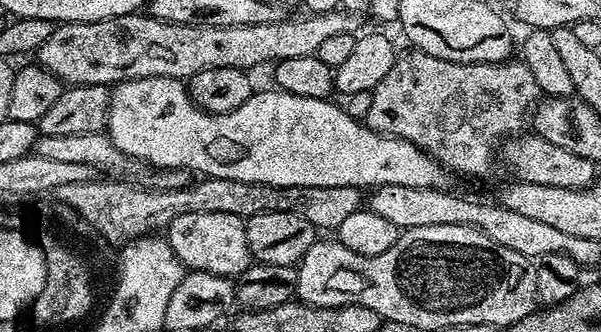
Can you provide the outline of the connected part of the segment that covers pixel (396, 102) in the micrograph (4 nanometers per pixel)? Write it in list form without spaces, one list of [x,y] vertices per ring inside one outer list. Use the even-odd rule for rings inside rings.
[[[416,50],[408,51],[398,55],[391,70],[383,74],[383,82],[373,87],[371,110],[367,110],[364,123],[369,125],[372,132],[411,142],[450,173],[458,172],[461,176],[487,175],[489,143],[522,131],[521,119],[524,116],[526,119],[539,96],[535,78],[531,78],[527,66],[523,66],[517,58],[510,58],[504,64],[460,64],[447,62],[443,58],[431,58]]]

